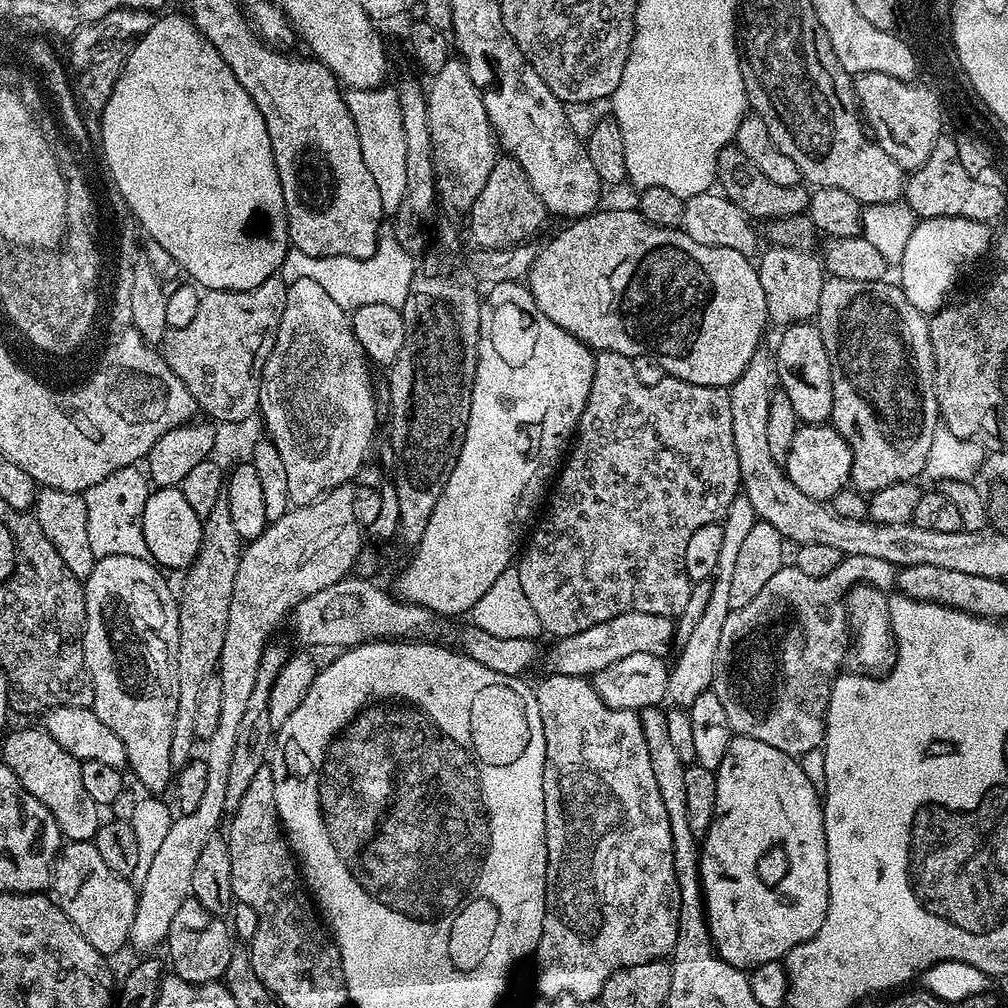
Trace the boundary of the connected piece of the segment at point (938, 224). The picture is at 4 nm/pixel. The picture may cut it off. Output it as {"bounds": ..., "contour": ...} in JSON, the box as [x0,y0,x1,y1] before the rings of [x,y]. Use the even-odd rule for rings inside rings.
{"bounds":[898,216,994,314],"contour":[[[943,216],[920,220],[907,239],[905,253],[898,265],[900,289],[910,298],[910,306],[925,314],[935,314],[949,299],[948,291],[979,256],[989,255],[994,244],[994,232],[982,220],[961,216]]]}

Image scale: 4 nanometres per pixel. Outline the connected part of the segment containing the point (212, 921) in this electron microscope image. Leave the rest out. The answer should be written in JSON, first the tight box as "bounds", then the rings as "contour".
{"bounds":[167,898,234,984],"contour":[[[186,898],[170,921],[167,946],[168,956],[172,959],[171,971],[174,975],[191,984],[215,984],[223,981],[226,966],[230,966],[230,958],[234,951],[234,936],[226,927],[225,921],[213,918],[210,910],[202,906],[202,902]]]}

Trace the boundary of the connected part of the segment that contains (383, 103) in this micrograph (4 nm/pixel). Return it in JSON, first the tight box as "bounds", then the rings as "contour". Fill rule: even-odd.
{"bounds":[344,87,406,214],"contour":[[[395,87],[353,88],[344,92],[344,101],[358,130],[358,146],[362,146],[362,162],[378,186],[385,214],[395,214],[406,194],[406,134],[402,130],[400,93]]]}

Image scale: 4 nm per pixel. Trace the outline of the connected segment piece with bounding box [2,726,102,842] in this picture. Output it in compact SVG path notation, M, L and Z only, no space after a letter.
M43 727L20 728L10 733L4 740L2 762L16 775L20 786L34 794L34 798L38 798L38 802L50 810L65 841L95 841L102 823L102 808L82 787L81 761L66 754L66 750L62 750L62 746L58 746L58 742L54 742Z

